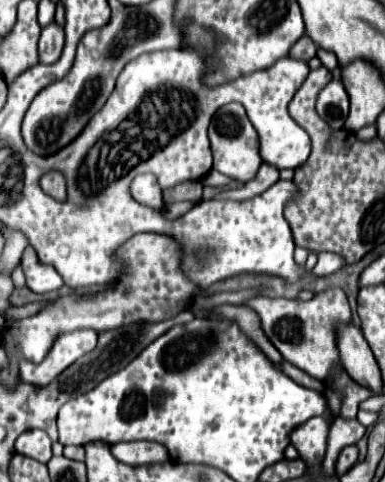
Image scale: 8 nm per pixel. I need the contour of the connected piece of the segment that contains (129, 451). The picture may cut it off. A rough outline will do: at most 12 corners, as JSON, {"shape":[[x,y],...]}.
{"shape":[[153,441],[111,445],[111,453],[127,465],[169,461],[163,445]]}

